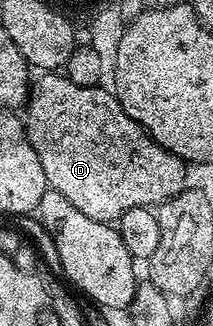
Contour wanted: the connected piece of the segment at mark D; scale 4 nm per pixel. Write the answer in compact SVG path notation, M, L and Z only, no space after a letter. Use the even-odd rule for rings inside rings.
M47 71L42 75L36 76L33 84L29 89L29 96L25 106L25 128L29 143L36 152L37 159L40 160L41 168L45 173L50 188L56 189L61 195L65 195L65 199L69 199L69 203L73 203L73 207L77 207L77 211L89 215L89 219L97 219L98 221L106 221L108 223L118 222L121 215L125 215L125 211L129 211L133 207L158 207L164 205L169 199L173 199L183 189L188 188L187 181L188 166L177 155L173 155L165 147L161 147L154 139L147 134L137 122L132 119L129 114L121 107L121 103L115 98L114 92L110 89L100 87L81 87L77 83L70 81L66 75L59 71Z

